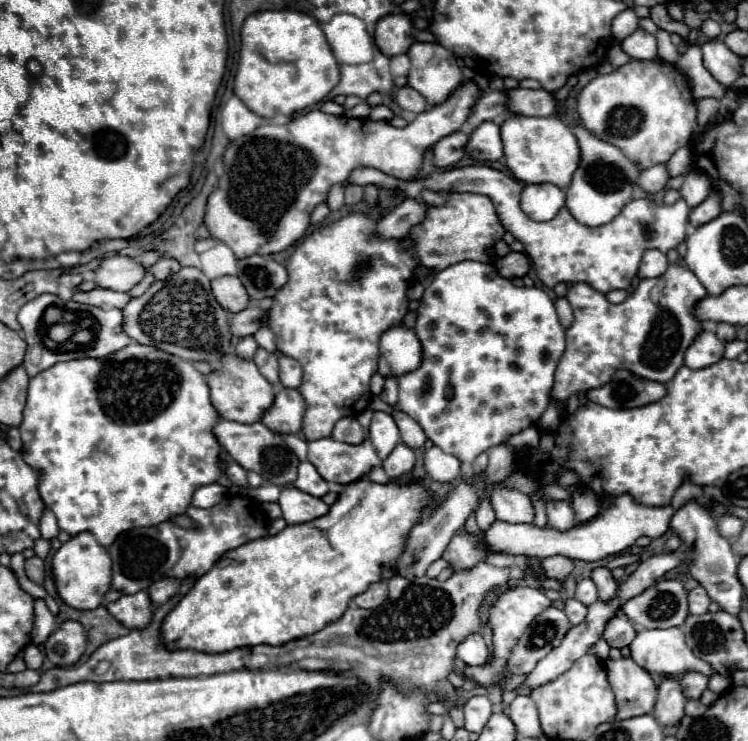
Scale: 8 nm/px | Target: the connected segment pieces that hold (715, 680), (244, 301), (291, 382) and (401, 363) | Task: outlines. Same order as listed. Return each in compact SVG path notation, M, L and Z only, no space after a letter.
M711 676L709 678L709 690L721 694L723 690L727 690L731 686L731 678L729 676Z
M221 276L217 280L213 280L213 294L217 298L217 302L231 312L241 312L249 306L249 294L245 292L245 286L241 284L241 280L237 280L237 276Z
M279 354L279 378L281 378L281 384L285 388L299 388L301 386L301 376L303 376L303 372L301 372L301 366L297 364L297 360Z
M403 324L389 328L381 336L379 374L389 378L389 376L403 376L405 372L413 372L413 368L419 368L421 356L423 356L423 348L413 330L405 328Z

